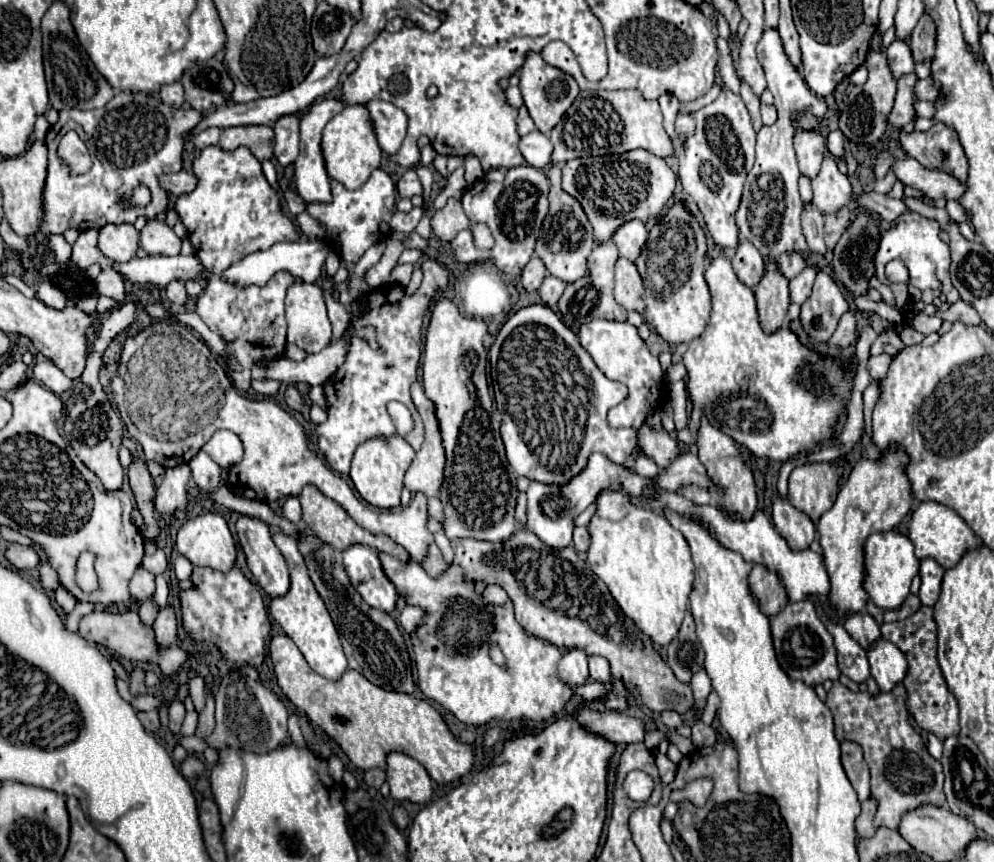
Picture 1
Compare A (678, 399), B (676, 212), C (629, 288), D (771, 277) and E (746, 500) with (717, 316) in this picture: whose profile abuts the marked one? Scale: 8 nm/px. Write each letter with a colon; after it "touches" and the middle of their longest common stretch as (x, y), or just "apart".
A: touches (687, 391)
B: touches (710, 300)
C: apart
D: touches (758, 316)
E: touches (721, 431)

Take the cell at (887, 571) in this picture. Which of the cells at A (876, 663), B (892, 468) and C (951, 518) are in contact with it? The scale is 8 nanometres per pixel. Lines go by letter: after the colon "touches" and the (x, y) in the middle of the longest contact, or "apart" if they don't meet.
A: apart
B: touches (863, 558)
C: touches (913, 547)

